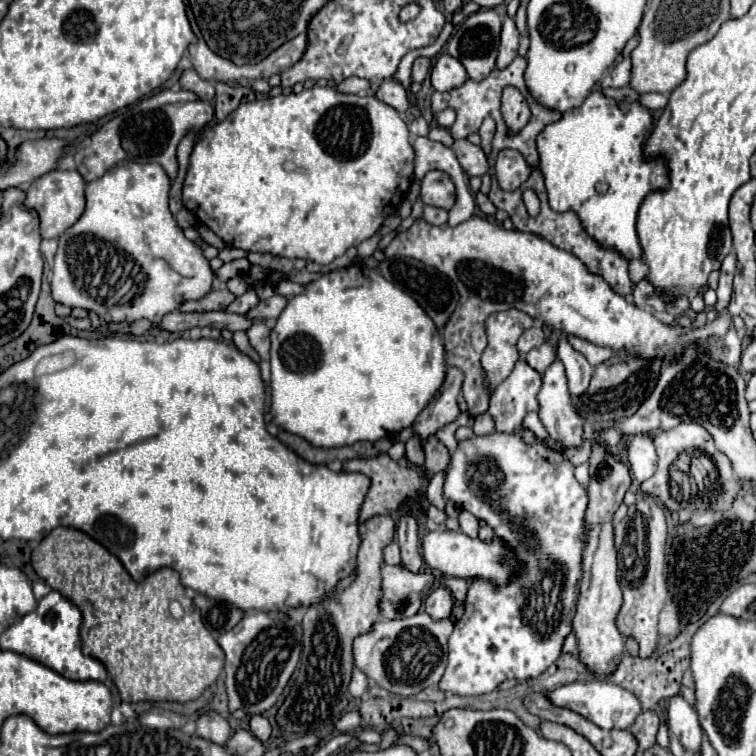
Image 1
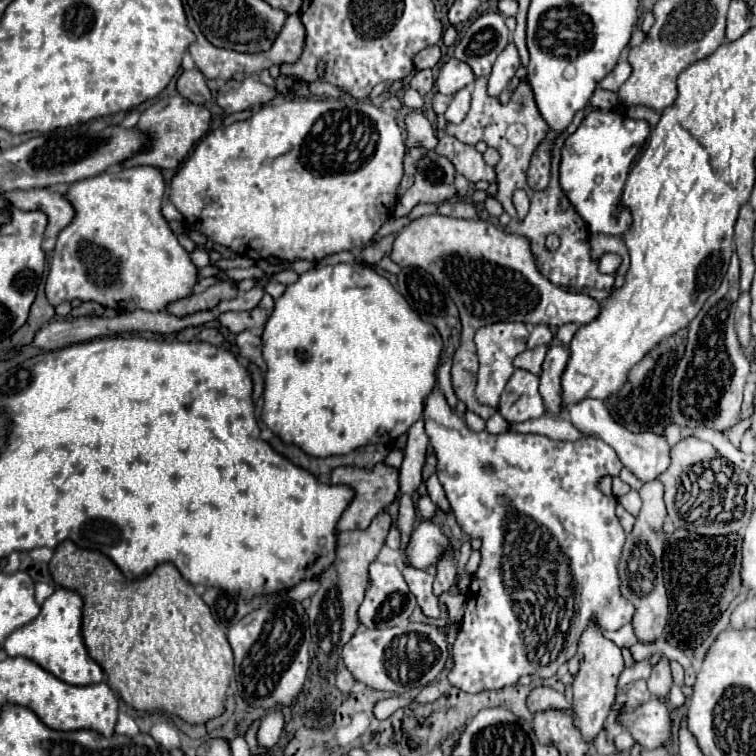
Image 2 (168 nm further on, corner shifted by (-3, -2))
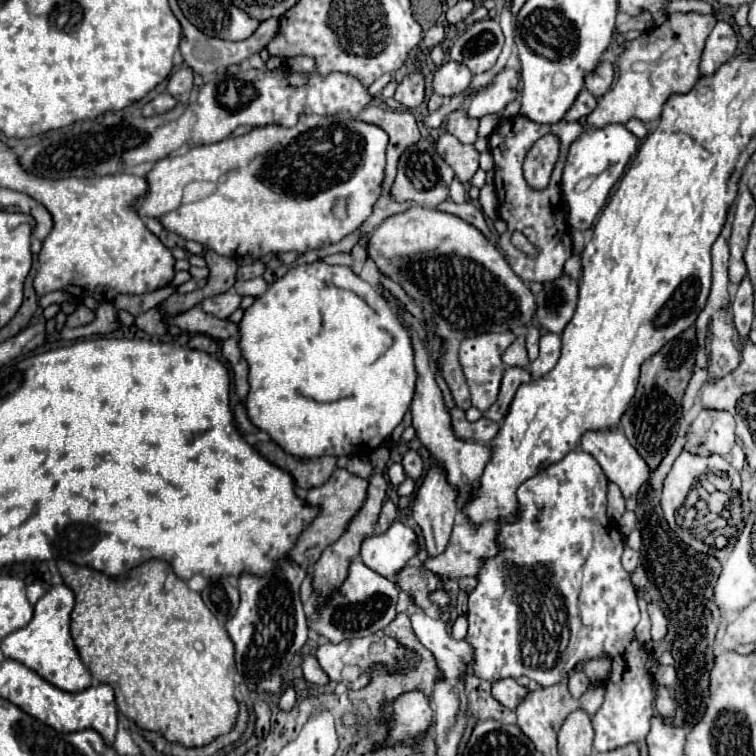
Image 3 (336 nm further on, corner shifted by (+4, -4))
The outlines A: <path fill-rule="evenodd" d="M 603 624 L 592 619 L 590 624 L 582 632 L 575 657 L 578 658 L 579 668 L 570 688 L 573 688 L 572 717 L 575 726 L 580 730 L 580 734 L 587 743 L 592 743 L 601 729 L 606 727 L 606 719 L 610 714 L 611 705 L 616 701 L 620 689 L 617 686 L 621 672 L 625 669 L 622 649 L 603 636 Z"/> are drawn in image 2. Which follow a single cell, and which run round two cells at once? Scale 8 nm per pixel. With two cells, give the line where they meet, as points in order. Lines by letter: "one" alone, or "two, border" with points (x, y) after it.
A: one

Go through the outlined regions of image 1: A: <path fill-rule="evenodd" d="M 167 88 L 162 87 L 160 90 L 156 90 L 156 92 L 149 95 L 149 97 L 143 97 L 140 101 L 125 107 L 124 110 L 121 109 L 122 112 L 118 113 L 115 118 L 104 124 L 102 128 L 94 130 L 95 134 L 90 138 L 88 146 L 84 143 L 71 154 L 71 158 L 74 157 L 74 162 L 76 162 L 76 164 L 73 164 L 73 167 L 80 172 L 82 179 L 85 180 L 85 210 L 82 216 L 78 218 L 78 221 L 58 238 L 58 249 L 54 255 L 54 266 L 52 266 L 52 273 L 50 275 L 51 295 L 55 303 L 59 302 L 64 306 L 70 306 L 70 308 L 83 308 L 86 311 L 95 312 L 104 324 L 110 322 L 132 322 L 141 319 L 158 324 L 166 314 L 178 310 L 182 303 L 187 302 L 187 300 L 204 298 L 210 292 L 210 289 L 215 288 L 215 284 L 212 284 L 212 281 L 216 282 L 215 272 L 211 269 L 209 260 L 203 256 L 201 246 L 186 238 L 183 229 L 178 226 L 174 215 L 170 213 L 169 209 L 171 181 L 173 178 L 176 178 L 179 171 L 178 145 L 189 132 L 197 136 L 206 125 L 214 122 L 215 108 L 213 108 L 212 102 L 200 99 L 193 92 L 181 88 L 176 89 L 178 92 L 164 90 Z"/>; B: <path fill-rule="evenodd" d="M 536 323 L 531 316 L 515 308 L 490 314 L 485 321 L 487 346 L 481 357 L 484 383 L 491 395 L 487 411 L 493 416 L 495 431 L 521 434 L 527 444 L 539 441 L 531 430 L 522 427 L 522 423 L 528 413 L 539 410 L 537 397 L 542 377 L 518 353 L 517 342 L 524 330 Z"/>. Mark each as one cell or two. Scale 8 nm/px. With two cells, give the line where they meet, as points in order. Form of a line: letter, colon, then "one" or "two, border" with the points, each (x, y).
A: two, border (172, 179), (154, 161), (123, 161), (107, 169), (99, 177), (85, 183)
B: two, border (520, 356), (515, 361), (511, 372), (493, 390), (491, 395)

